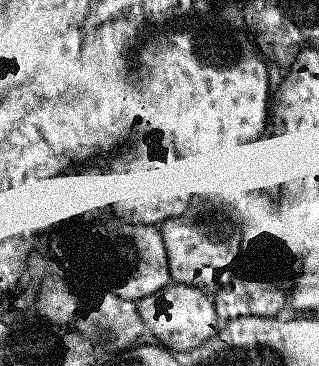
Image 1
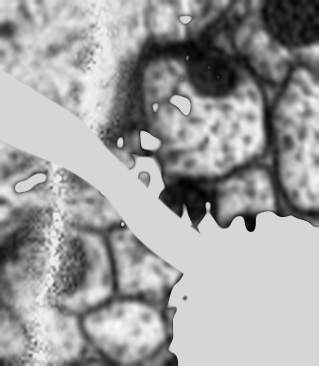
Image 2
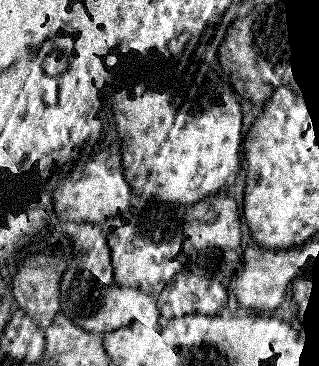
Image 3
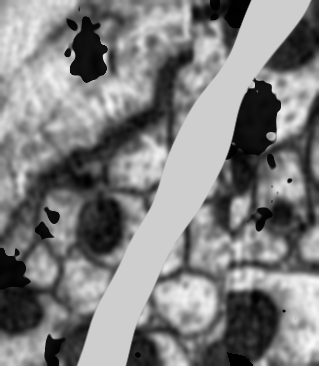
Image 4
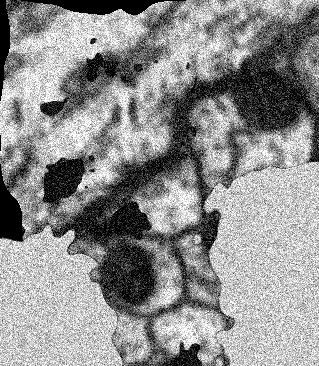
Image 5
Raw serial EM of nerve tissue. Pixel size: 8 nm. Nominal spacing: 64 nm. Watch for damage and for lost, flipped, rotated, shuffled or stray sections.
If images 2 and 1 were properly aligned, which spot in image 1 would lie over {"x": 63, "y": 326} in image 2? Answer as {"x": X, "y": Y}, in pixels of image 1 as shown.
{"x": 119, "y": 312}

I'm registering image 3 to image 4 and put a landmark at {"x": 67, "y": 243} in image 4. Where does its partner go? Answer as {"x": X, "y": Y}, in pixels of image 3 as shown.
{"x": 46, "y": 312}

